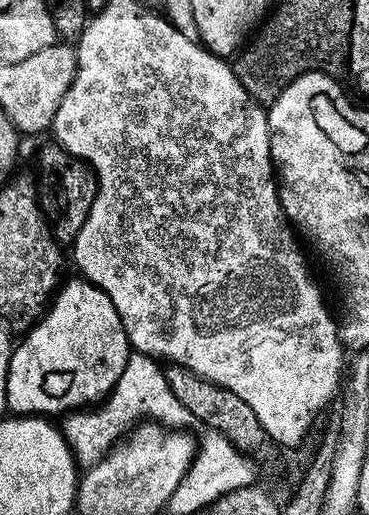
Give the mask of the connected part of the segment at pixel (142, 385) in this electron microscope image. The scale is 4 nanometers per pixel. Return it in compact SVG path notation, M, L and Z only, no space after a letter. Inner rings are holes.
M132 352L127 358L125 372L121 372L121 380L117 380L102 402L62 415L63 439L80 467L97 464L97 460L105 457L115 443L140 420L159 422L168 428L187 428L192 425L189 408L185 408L185 404L173 396L173 388L169 388L169 380L165 380L163 371L164 367L156 359Z

